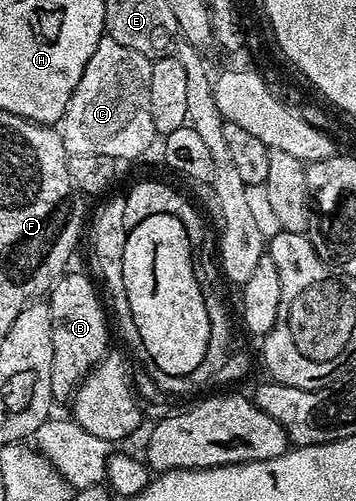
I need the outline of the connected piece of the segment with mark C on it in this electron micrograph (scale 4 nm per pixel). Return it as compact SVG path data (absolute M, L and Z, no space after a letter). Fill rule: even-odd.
M103 35L101 42L97 42L97 50L93 50L93 58L85 62L85 74L81 74L81 82L77 84L77 90L73 92L73 98L69 102L67 112L61 121L61 131L63 134L63 145L68 156L80 156L89 154L90 156L108 156L116 162L123 160L135 160L138 156L143 156L151 148L151 143L156 143L157 133L153 126L153 114L149 114L149 74L151 73L151 59L145 54L137 54L137 50L129 50L129 46L121 46L113 37Z

